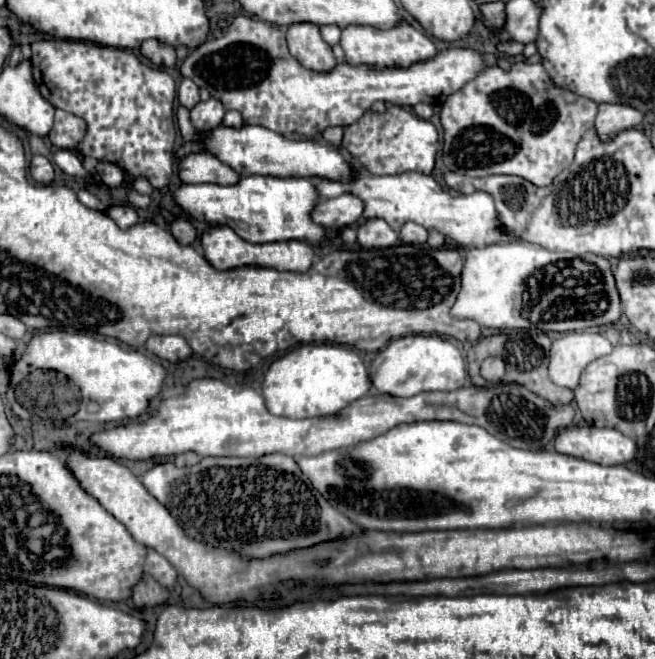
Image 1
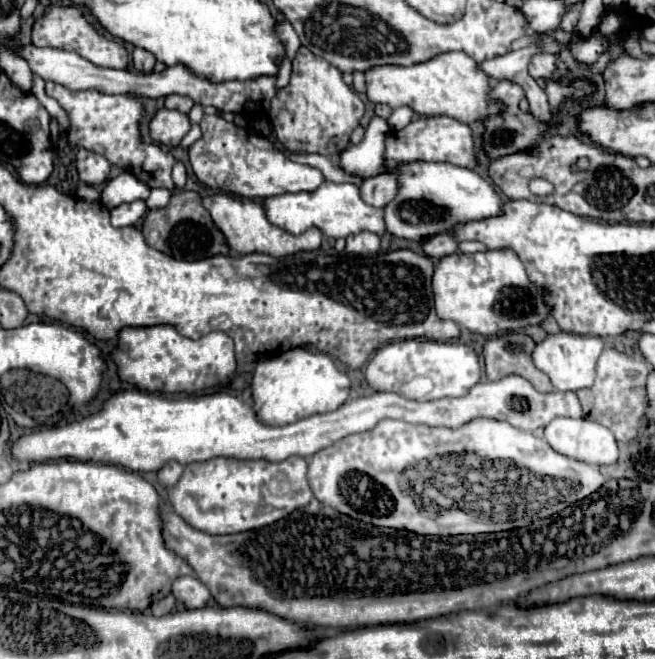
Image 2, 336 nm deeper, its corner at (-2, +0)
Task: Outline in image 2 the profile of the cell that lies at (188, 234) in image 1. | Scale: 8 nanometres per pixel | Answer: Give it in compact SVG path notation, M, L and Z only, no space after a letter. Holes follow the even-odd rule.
M173 191L167 207L149 209L149 213L143 219L143 237L153 249L185 261L197 261L213 255L231 253L223 233L213 223L209 211L203 207L201 195L195 191Z

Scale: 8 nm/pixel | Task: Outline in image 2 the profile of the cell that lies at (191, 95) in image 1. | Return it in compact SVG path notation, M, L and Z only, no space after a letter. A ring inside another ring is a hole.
M169 95L165 99L165 107L167 109L177 109L181 113L189 113L189 109L193 107L193 99L185 97L185 95Z

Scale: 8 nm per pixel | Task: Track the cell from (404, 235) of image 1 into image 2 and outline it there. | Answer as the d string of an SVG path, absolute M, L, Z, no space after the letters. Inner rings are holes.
M441 233L437 237L431 237L423 243L423 251L425 255L429 255L431 259L441 259L445 255L453 255L457 251L457 241L455 237L447 235L447 233Z

